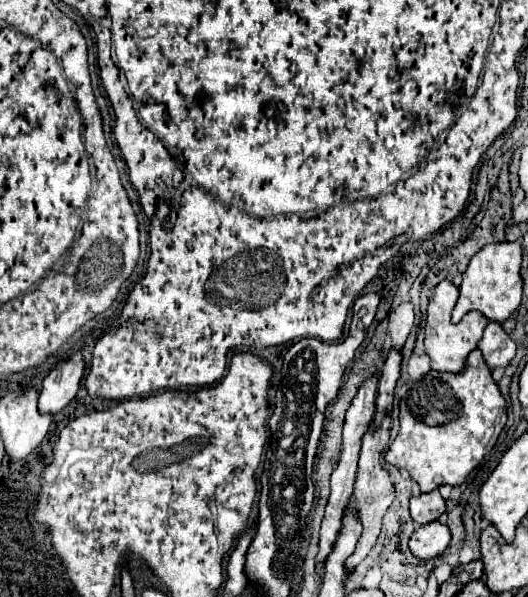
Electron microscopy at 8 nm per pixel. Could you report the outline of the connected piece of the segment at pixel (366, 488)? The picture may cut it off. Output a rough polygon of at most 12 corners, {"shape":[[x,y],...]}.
{"shape":[[391,419],[363,437],[355,481],[363,533],[347,559],[353,569],[373,549],[395,499],[381,467]]}

